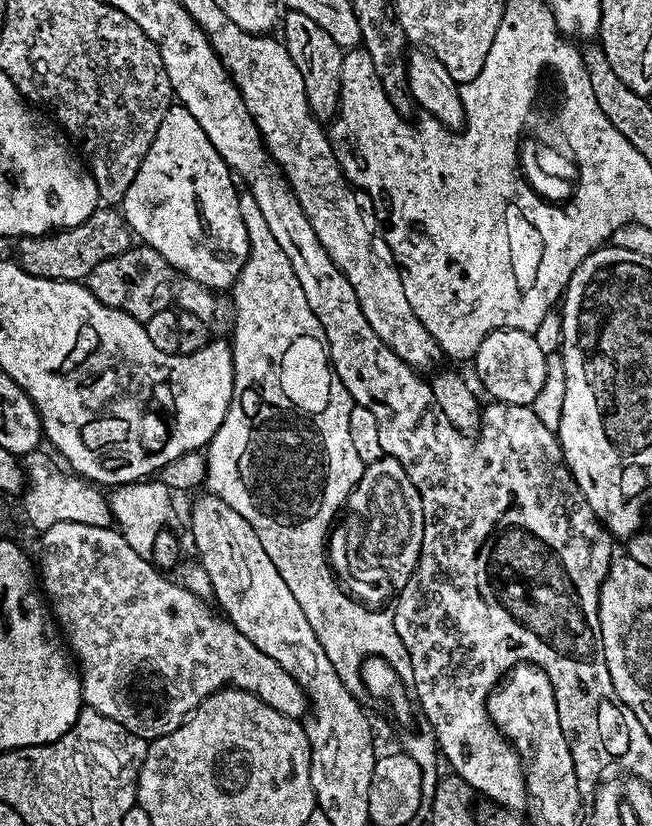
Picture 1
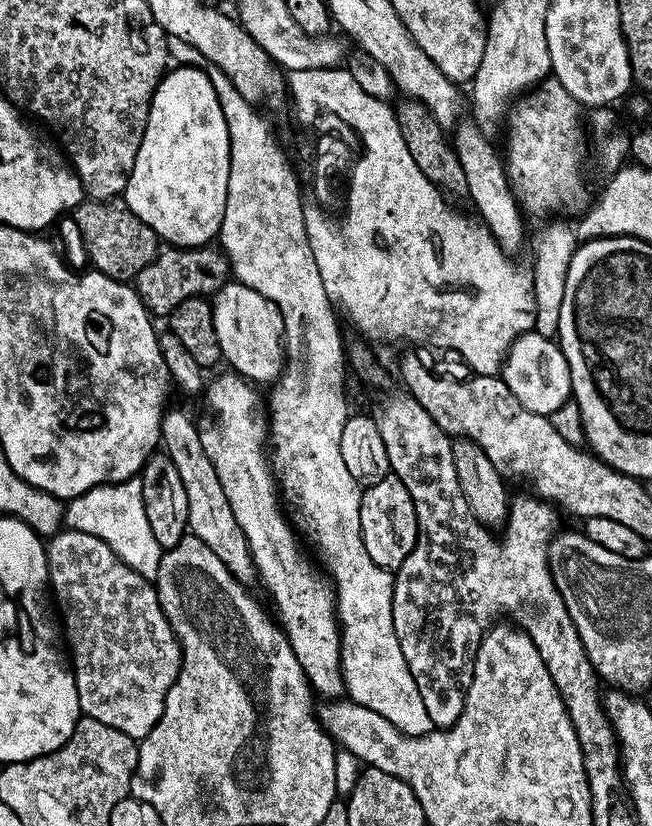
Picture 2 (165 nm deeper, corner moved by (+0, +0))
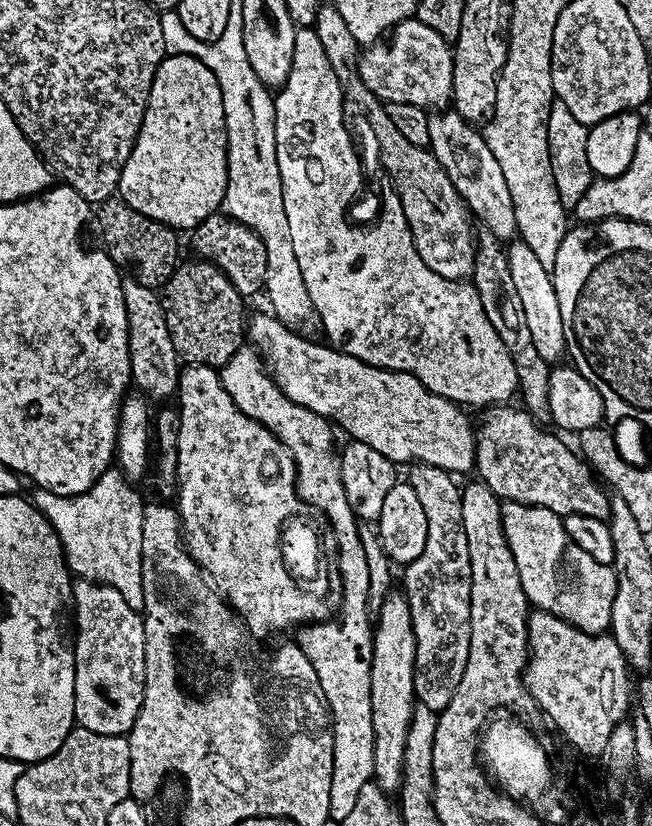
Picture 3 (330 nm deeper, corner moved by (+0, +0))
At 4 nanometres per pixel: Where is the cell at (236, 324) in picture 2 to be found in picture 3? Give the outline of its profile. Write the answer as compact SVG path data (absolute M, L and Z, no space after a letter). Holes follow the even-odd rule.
M256 312L253 316L251 313L247 317L246 336L251 347L260 353L263 367L270 373L273 382L284 391L286 399L323 416L339 431L341 428L342 431L349 432L352 440L374 446L378 454L397 465L407 465L409 462L429 464L453 474L473 471L476 463L476 434L473 421L472 424L468 421L468 416L464 413L467 411L461 405L434 394L409 372L391 372L388 368L376 368L350 354L339 352L327 343L316 344L320 342L302 336L299 332L291 332L275 316L264 312Z

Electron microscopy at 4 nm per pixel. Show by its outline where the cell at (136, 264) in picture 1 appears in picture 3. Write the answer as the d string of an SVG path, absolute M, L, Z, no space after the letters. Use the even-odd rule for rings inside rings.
M217 214L206 218L197 228L191 229L192 248L201 260L209 260L238 290L238 294L245 298L261 295L264 292L266 282L266 246L262 246L262 240L254 234L252 228L247 228L242 222L234 218Z

